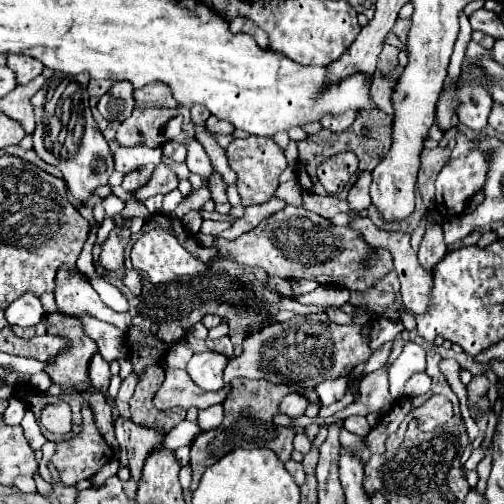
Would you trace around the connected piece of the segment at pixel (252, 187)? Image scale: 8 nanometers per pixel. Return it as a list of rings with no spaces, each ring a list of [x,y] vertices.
[[[250,135],[248,139],[234,139],[226,147],[226,157],[228,157],[230,167],[234,169],[234,173],[238,177],[236,187],[238,187],[240,201],[244,207],[266,203],[278,187],[278,175],[288,165],[282,149],[270,137],[256,137],[256,135]]]

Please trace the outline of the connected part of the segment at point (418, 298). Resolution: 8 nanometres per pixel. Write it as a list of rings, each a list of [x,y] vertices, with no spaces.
[[[358,217],[350,223],[352,229],[358,229],[364,235],[364,241],[368,241],[368,245],[378,245],[378,247],[386,247],[390,249],[392,257],[394,257],[394,271],[398,273],[400,279],[400,297],[402,303],[406,307],[406,311],[410,313],[424,313],[428,299],[430,299],[430,271],[422,269],[422,265],[418,265],[418,257],[416,251],[410,247],[410,233],[404,231],[384,231],[380,227],[376,227],[368,217]]]

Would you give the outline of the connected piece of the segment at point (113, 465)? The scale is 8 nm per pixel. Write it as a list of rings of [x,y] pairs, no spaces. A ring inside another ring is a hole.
[[[112,459],[112,461],[108,461],[94,477],[92,477],[92,485],[100,485],[100,483],[104,483],[108,477],[112,477],[112,475],[116,475],[116,471],[118,471],[118,459]]]

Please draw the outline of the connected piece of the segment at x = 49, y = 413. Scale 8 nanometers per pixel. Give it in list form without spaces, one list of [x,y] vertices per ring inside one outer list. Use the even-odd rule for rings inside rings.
[[[56,401],[54,405],[48,405],[42,409],[40,423],[58,435],[66,435],[70,431],[70,407],[64,401]]]

